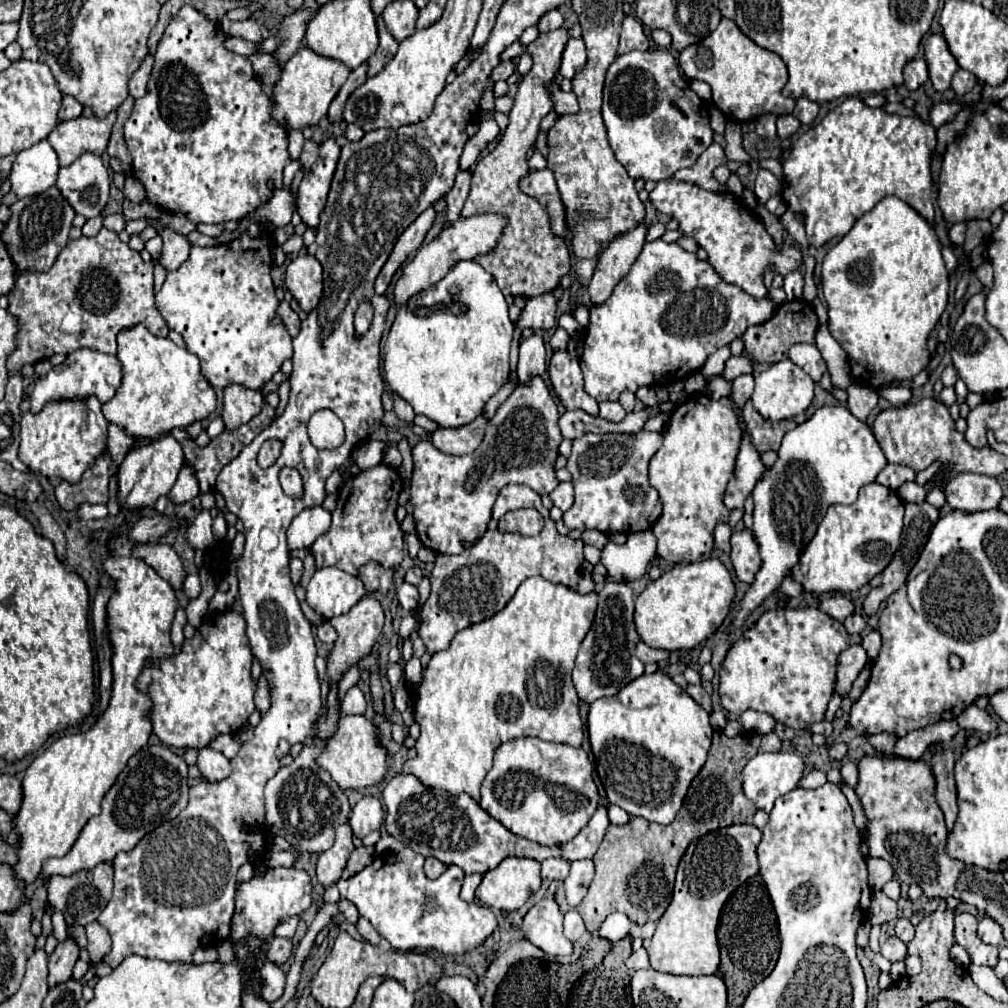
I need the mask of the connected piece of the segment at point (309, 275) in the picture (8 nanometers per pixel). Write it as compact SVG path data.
M310 254L298 256L296 260L292 260L288 264L286 284L304 312L314 310L322 296L322 266L320 266L320 262Z

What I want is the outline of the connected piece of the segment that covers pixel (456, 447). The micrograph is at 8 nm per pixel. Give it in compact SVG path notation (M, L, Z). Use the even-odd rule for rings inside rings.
M478 416L474 422L460 426L460 428L438 428L432 436L430 442L444 454L470 454L474 452L486 432L486 418Z

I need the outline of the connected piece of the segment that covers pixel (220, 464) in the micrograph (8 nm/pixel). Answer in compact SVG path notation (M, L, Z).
M264 404L262 412L260 412L258 416L254 416L248 424L240 426L238 430L224 430L220 436L212 438L210 444L204 446L204 448L200 448L200 446L194 442L194 438L188 436L188 432L186 432L184 428L174 428L174 430L170 432L170 434L172 434L172 436L182 444L186 462L194 468L194 474L196 474L196 480L198 480L198 486L200 486L200 494L204 494L204 492L212 492L214 482L216 482L216 476L218 476L218 472L224 468L224 464L228 464L230 460L234 460L234 458L238 456L238 452L240 452L246 444L250 444L252 438L254 438L258 432L262 432L262 430L272 422L274 416L276 416L276 410L270 408L268 404Z

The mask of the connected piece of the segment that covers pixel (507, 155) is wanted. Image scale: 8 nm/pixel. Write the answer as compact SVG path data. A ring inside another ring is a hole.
M558 28L554 32L540 34L528 46L514 42L512 46L504 50L502 60L528 52L534 64L532 64L532 70L522 78L520 90L514 96L514 106L510 110L506 130L502 132L494 148L486 152L472 168L472 188L462 208L462 216L496 212L508 218L506 232L502 232L502 238L498 240L496 248L488 254L474 258L474 262L478 262L486 272L490 272L496 278L504 296L532 298L532 296L552 292L558 286L560 276L570 272L568 248L562 238L552 234L550 218L546 210L534 198L522 194L518 188L518 180L530 172L528 162L526 162L526 152L536 142L540 120L552 110L552 100L546 90L546 82L556 76L566 42L568 42L568 32L564 28Z

